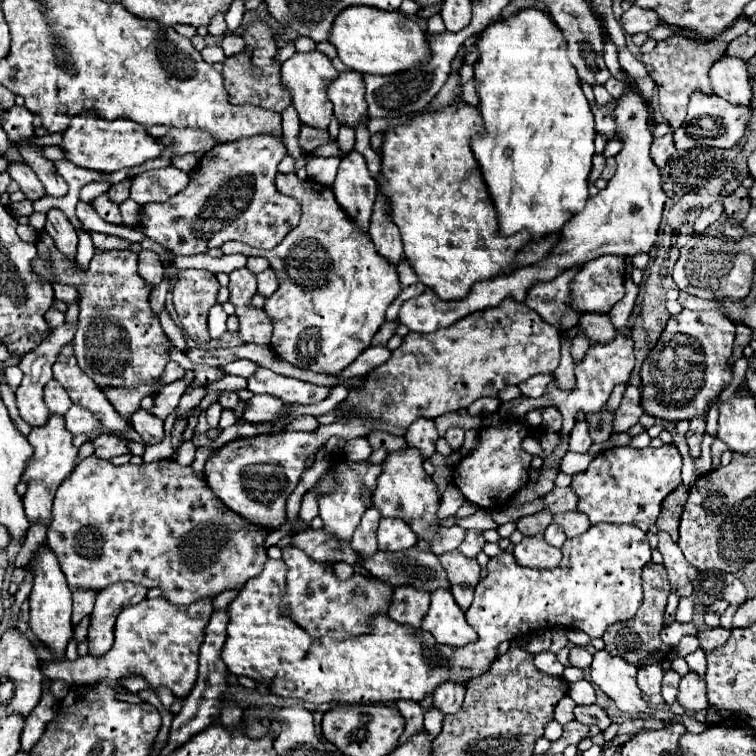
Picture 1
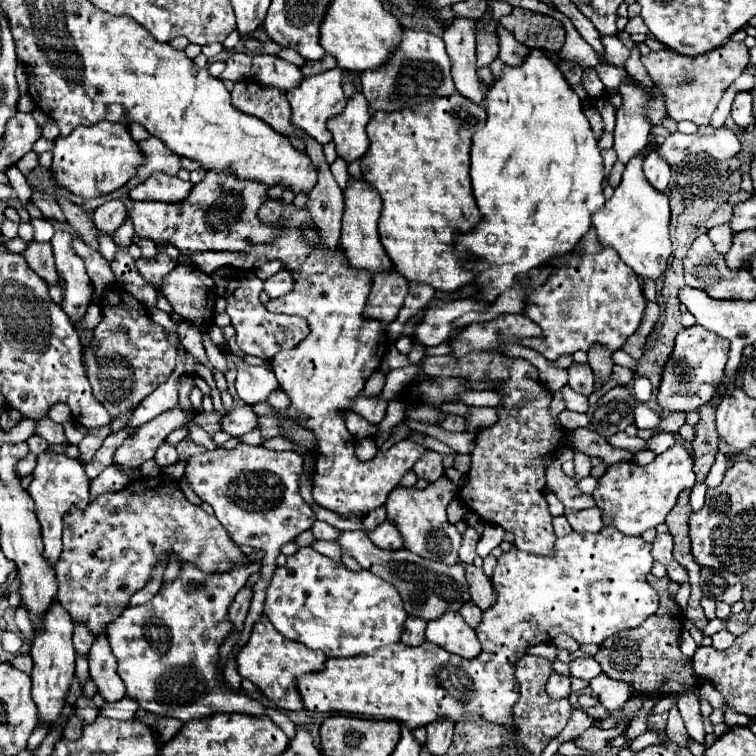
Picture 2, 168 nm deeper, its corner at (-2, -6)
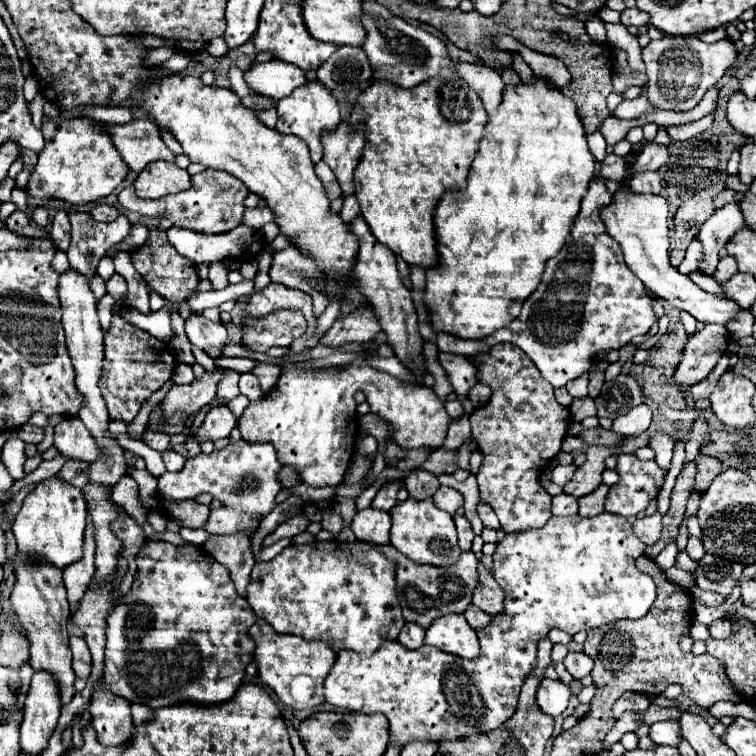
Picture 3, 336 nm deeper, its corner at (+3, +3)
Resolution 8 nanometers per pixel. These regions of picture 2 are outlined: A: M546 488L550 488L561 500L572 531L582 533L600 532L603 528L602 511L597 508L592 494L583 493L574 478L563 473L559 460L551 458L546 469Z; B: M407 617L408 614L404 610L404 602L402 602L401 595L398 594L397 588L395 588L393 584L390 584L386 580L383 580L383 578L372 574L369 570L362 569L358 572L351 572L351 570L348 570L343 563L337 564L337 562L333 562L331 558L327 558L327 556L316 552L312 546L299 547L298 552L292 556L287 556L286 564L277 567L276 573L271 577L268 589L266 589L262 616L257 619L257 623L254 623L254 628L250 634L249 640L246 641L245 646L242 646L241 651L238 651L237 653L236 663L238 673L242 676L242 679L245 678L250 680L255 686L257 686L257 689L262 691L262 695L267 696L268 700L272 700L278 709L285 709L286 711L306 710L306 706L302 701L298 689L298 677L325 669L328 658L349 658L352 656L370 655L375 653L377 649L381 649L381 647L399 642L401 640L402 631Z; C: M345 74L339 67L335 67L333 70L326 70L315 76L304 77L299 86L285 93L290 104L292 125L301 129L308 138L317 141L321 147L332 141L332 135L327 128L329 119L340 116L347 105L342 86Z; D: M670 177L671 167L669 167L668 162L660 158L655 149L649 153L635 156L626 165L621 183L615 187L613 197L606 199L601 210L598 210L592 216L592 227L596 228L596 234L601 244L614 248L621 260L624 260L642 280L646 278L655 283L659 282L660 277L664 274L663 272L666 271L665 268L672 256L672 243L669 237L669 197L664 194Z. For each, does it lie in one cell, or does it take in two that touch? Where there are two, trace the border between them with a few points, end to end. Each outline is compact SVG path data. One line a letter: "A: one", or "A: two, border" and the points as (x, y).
A: two, border (595, 506), (583, 509), (566, 509)
B: two, border (262, 615), (288, 639), (299, 641), (312, 649), (321, 650), (328, 657)
C: one
D: two, border (644, 154), (641, 166), (642, 173), (646, 181), (654, 189), (663, 193)

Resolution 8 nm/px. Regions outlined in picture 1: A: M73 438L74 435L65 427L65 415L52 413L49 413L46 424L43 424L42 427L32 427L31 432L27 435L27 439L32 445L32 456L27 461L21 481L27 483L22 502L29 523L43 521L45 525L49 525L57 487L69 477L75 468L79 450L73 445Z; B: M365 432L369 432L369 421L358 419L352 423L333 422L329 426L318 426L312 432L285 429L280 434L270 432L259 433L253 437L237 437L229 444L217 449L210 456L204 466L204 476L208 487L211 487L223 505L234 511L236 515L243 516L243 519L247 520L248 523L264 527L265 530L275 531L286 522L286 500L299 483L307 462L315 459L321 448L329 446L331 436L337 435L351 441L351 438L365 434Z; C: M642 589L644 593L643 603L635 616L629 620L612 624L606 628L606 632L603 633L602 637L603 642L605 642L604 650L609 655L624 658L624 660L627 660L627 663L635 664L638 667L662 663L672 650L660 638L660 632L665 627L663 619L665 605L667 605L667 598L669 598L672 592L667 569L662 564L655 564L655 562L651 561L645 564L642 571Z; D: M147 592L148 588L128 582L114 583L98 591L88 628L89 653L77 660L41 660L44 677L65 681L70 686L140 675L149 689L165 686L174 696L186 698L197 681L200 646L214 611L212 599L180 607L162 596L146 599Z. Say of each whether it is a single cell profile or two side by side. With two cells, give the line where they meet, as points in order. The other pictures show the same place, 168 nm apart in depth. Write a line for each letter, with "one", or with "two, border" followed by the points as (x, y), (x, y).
A: one
B: one
C: one
D: two, border (145, 599), (126, 606), (118, 614), (112, 644), (106, 652), (100, 655), (89, 653)

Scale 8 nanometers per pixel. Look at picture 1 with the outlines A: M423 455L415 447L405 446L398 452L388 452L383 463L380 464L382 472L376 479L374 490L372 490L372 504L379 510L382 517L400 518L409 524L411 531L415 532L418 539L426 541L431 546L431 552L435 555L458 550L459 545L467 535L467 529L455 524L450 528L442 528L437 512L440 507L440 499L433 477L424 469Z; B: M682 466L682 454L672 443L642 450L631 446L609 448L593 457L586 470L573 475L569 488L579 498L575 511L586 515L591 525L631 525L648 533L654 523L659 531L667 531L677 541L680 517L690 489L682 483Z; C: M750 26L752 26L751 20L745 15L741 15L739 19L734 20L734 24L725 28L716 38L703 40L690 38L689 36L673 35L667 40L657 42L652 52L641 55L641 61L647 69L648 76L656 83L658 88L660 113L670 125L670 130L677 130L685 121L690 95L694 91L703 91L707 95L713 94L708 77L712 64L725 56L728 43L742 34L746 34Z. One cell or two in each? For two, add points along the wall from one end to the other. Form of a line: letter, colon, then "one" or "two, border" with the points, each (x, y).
A: one
B: two, border (681, 483), (662, 501), (654, 522)
C: one

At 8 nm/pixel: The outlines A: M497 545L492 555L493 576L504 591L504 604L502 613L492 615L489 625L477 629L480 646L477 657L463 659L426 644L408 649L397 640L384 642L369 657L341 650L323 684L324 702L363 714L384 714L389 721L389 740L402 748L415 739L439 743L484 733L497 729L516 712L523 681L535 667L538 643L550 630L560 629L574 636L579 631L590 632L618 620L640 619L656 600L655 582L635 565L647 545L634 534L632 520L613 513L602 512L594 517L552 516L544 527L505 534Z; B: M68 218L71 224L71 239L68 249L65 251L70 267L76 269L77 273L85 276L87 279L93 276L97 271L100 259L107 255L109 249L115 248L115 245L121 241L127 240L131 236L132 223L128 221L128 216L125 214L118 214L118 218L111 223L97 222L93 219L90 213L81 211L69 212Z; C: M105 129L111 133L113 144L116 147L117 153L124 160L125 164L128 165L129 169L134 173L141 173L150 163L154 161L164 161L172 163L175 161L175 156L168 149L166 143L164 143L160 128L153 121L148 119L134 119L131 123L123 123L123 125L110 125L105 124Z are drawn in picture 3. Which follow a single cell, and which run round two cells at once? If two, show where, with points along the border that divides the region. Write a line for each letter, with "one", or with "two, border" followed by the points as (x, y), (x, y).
A: one
B: one
C: one

